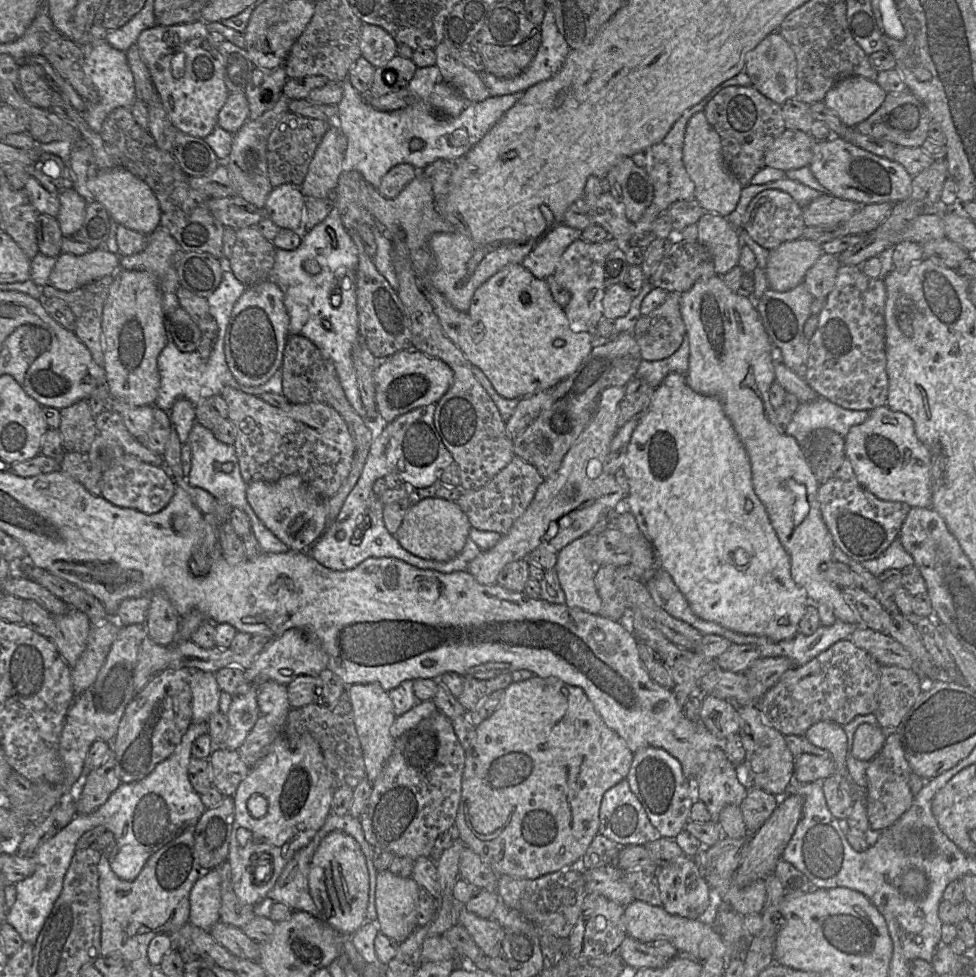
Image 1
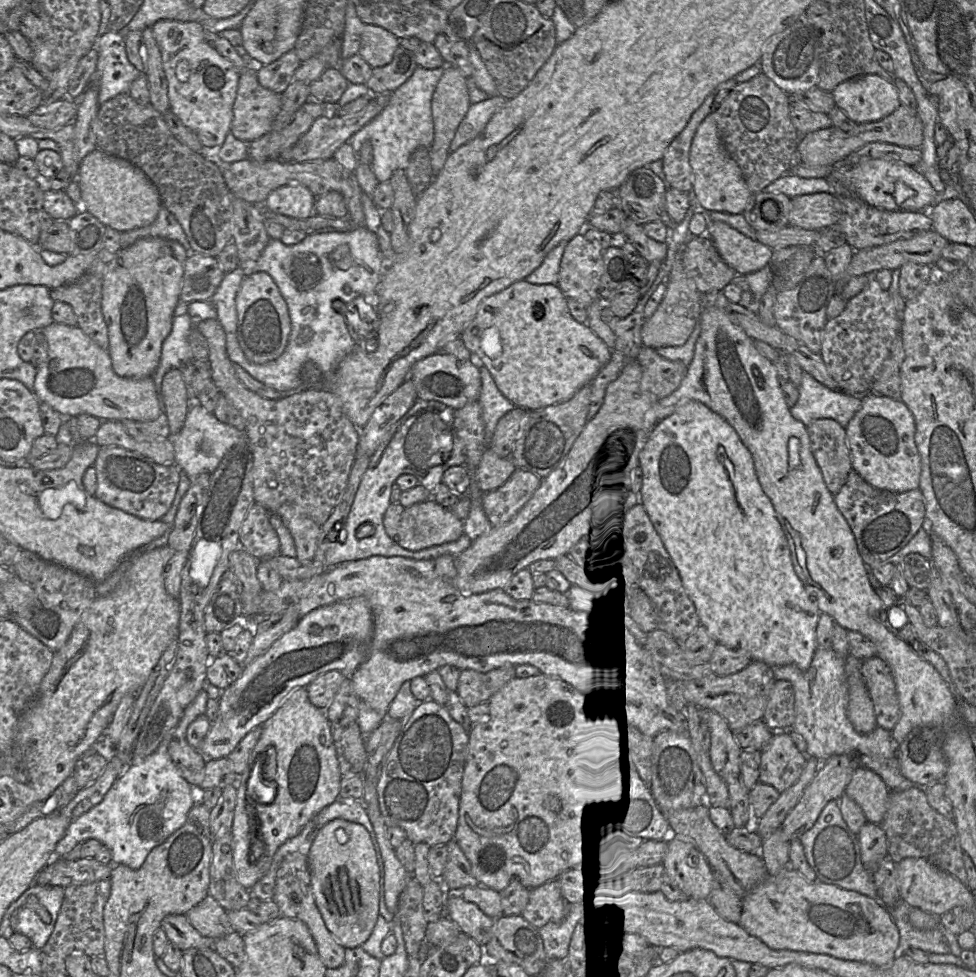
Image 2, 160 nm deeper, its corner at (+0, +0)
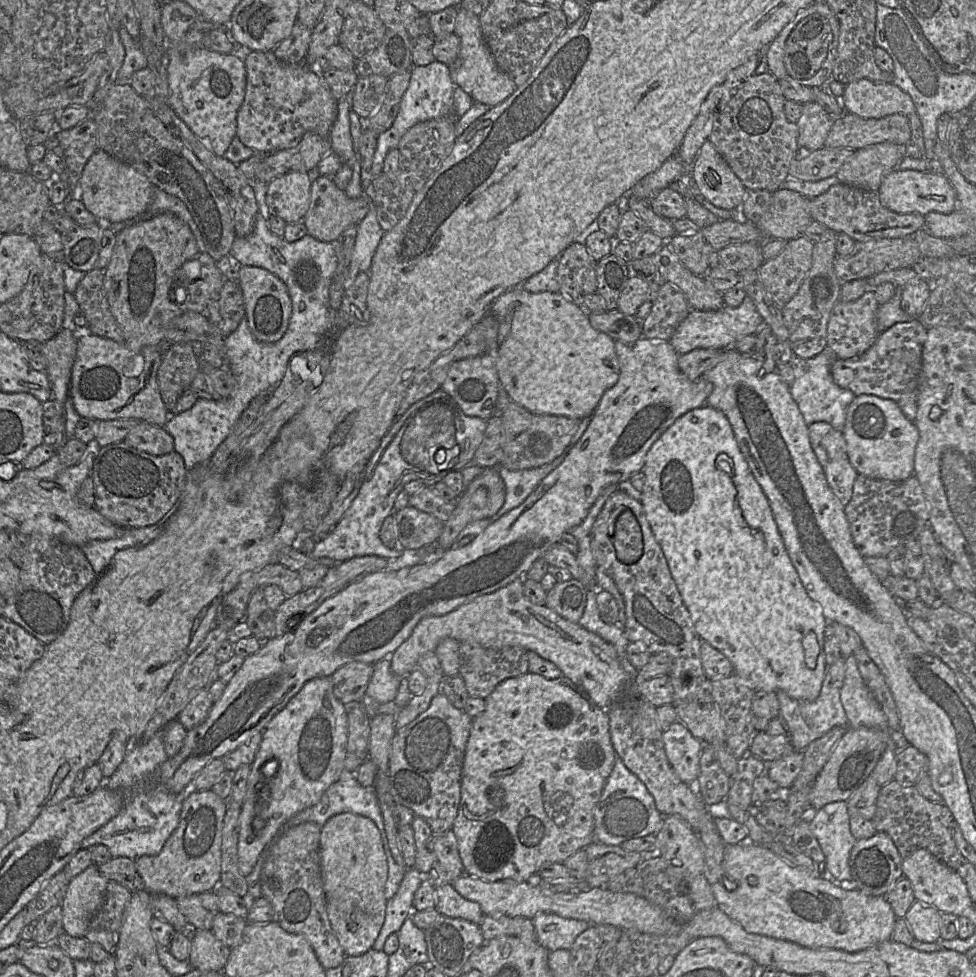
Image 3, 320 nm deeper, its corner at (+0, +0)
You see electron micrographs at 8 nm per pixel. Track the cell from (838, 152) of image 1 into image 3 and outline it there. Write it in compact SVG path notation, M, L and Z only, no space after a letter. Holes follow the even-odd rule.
M898 170L888 172L882 179L877 191L881 204L898 214L919 214L930 212L949 214L957 209L956 194L944 174L937 175L928 171Z

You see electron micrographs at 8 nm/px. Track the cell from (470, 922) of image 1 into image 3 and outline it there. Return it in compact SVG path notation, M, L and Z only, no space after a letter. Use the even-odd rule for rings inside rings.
M443 884L436 889L436 910L451 918L461 918L478 925L481 924L483 913L477 902L463 898L452 886Z

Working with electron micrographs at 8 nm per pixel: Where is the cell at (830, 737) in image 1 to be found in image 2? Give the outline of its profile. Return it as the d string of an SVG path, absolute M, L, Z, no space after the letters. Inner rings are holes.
M858 767L846 787L845 793L862 809L868 822L881 824L887 811L891 790L874 771Z

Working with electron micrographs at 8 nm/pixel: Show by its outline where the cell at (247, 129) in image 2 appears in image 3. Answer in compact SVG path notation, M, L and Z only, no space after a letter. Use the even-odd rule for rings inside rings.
M252 51L244 56L244 63L246 68L246 88L244 100L237 112L237 128L236 137L242 144L255 150L259 154L270 154L279 150L289 149L297 146L302 137L308 133L316 133L321 137L330 137L331 128L337 118L337 100L333 97L329 87L322 78L321 73L306 66L305 64L288 64L281 62L272 51L257 52Z

